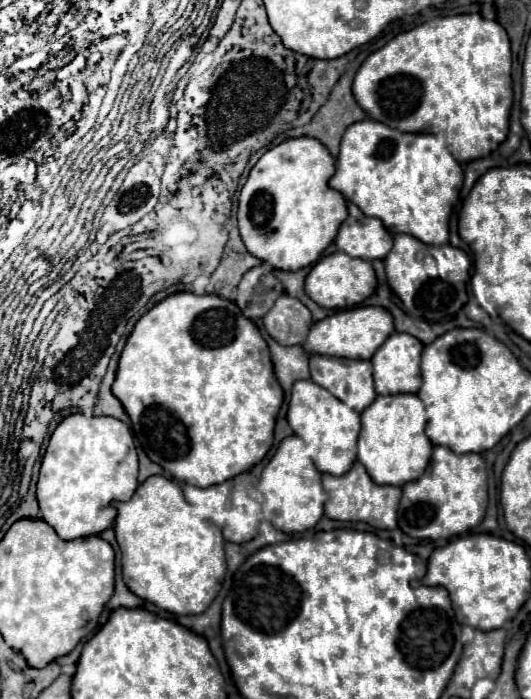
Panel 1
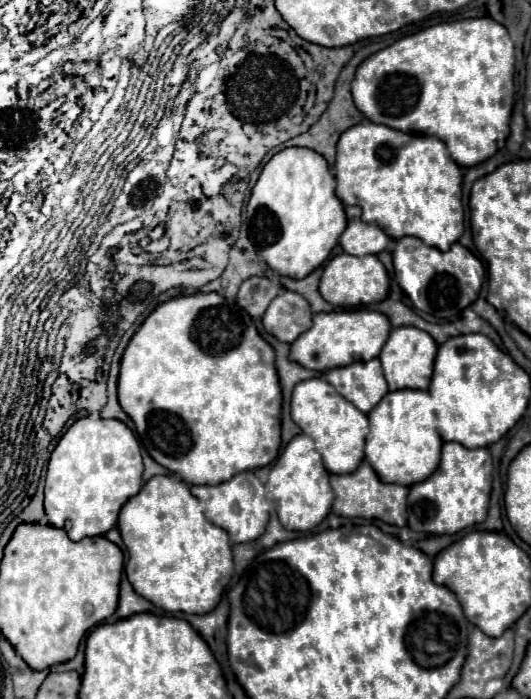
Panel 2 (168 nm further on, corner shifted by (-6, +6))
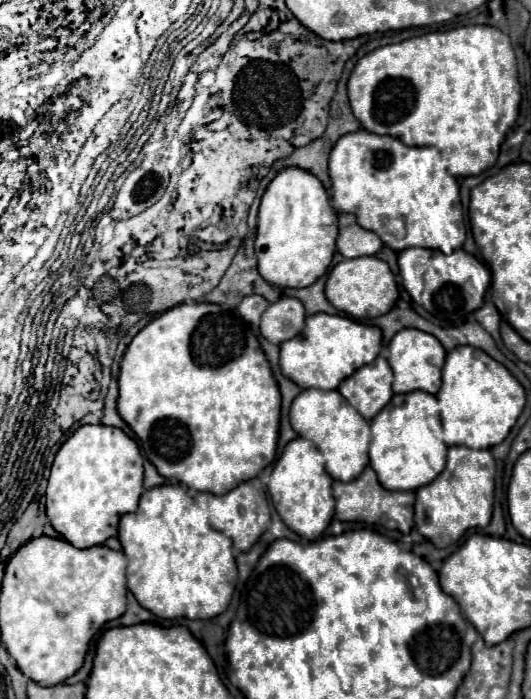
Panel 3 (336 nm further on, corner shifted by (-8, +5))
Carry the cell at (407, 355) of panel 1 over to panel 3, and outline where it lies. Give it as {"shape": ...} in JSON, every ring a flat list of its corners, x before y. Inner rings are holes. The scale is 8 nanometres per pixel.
{"shape":[[417,328,399,330,387,346,387,362,395,374,393,392,403,394,403,392,413,392,413,390,423,390,429,394,437,394,439,384,441,384,441,368,445,362,445,354,447,354,445,348,439,344,435,336,421,332]]}

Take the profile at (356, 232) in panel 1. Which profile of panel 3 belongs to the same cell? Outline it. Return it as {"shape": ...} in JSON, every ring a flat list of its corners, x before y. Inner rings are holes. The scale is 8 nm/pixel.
{"shape":[[339,214,339,238,337,238,337,250,345,258,359,258,359,256,375,256,381,250,383,242,381,238,365,230,357,224,353,214]]}

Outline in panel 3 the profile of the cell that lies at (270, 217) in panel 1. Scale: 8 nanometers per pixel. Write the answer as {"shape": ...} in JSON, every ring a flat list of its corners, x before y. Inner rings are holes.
{"shape":[[283,168,261,196,257,214,255,254,259,260,259,274,283,288,305,288,313,284,329,268,335,242,339,236,337,212,331,208,329,194,321,180,303,168]]}

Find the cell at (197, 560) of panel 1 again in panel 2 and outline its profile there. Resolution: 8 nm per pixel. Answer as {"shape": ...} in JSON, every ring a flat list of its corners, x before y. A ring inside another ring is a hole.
{"shape":[[157,475,151,477,143,491,131,497,119,513,117,525,121,539,129,551,129,561,125,565,125,573,135,593,151,601,155,607,163,611,175,613,197,613,205,615,217,607,225,587,233,575,233,557,231,557,231,541,225,529,209,523,199,507,199,501,191,495,189,487,173,477,173,475]]}

